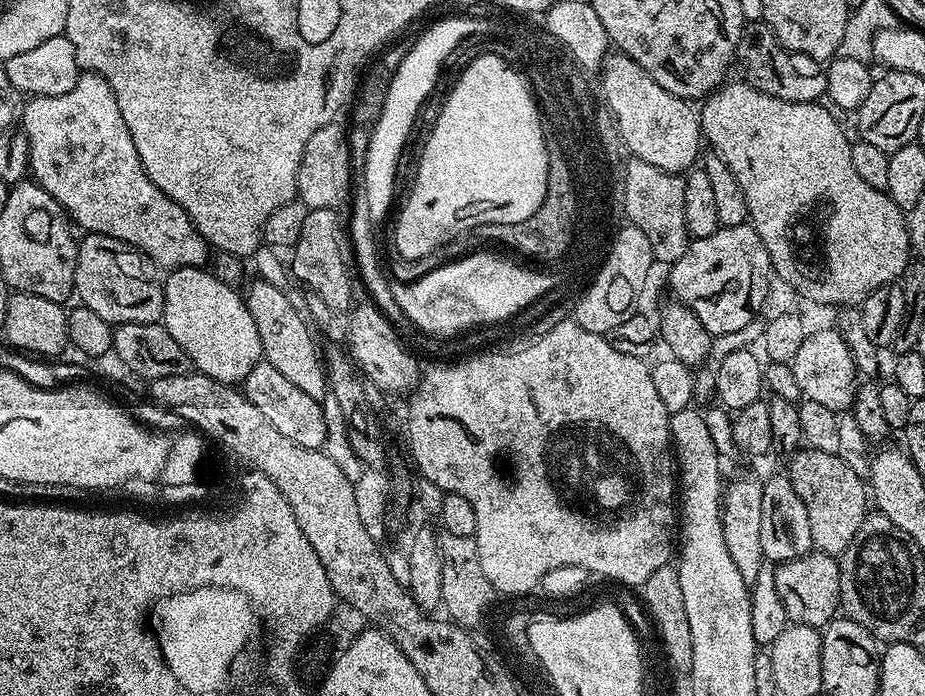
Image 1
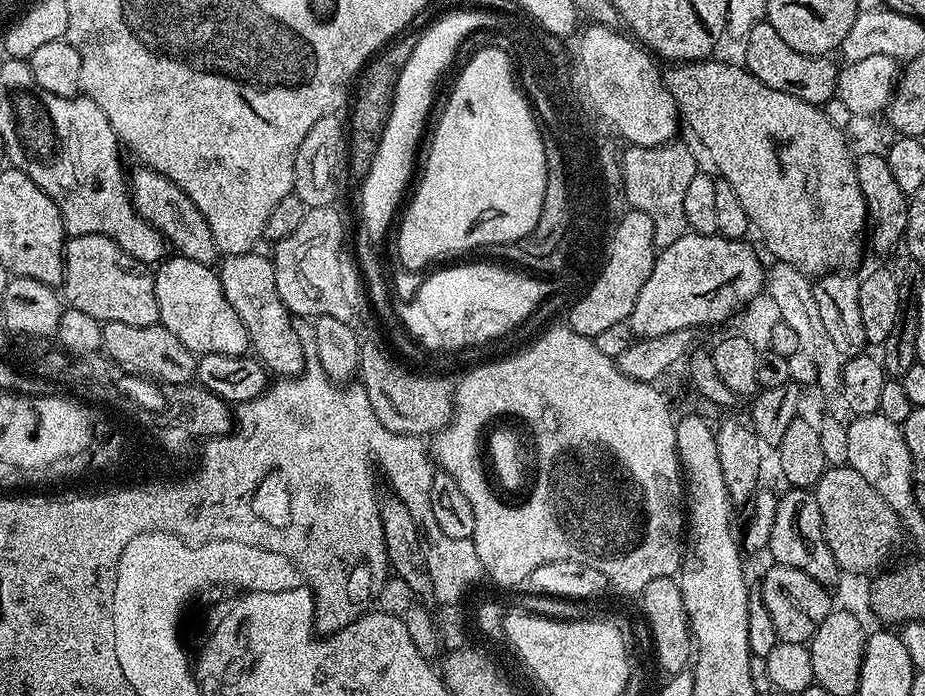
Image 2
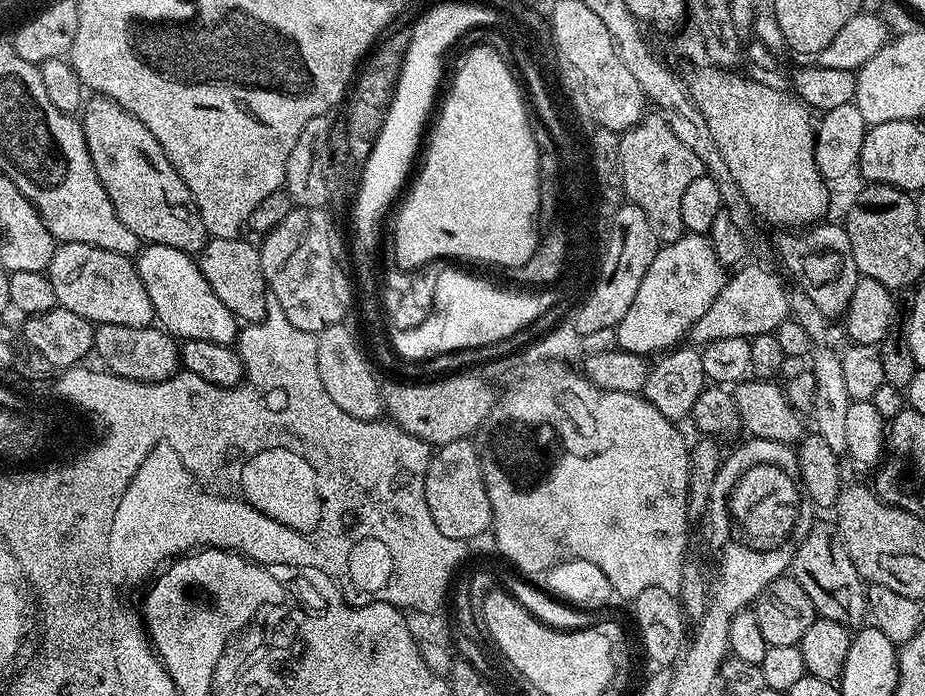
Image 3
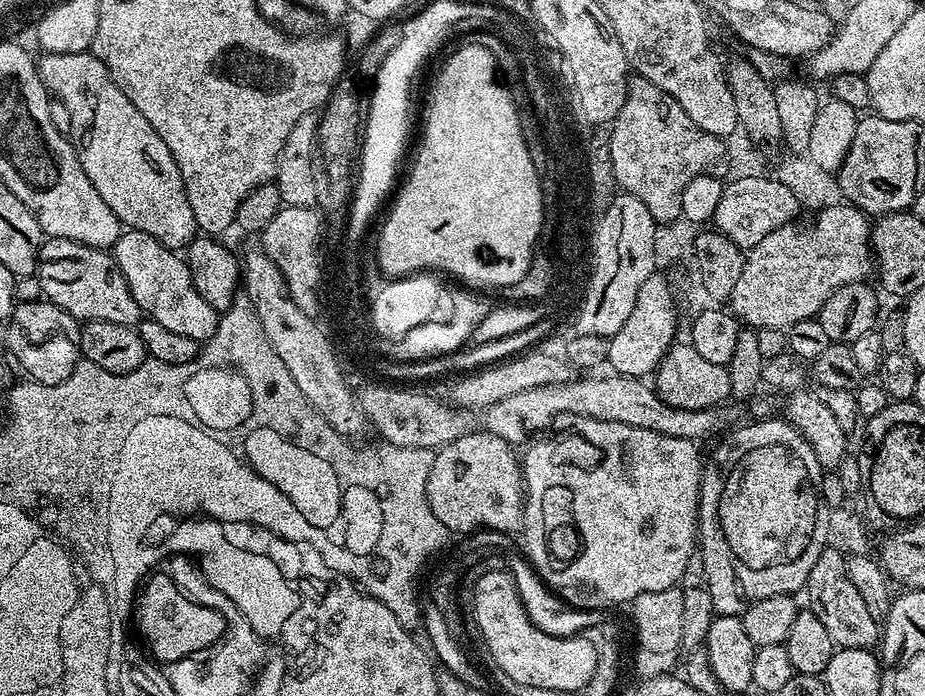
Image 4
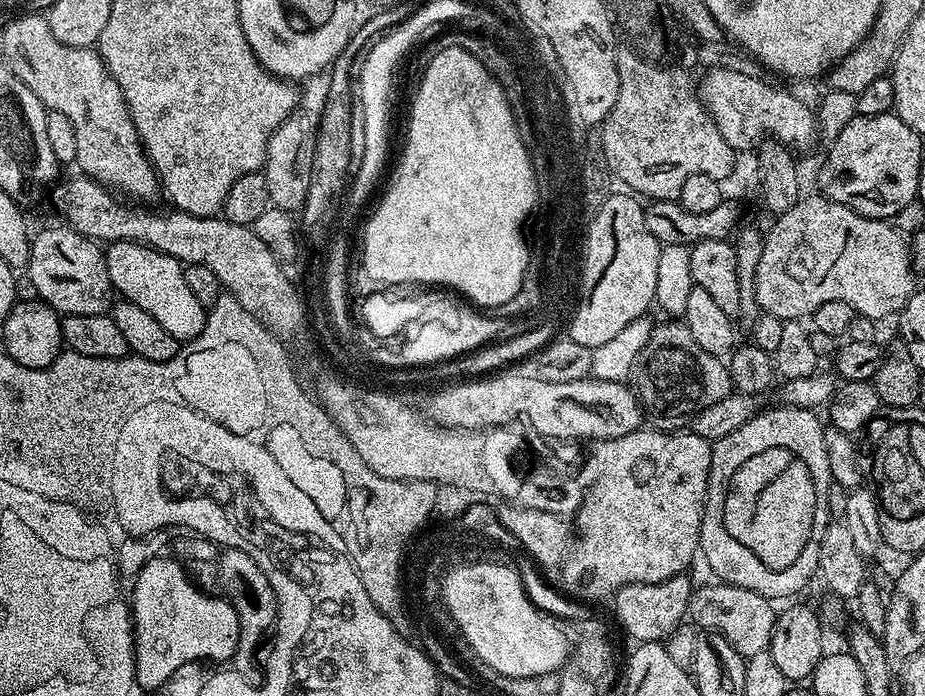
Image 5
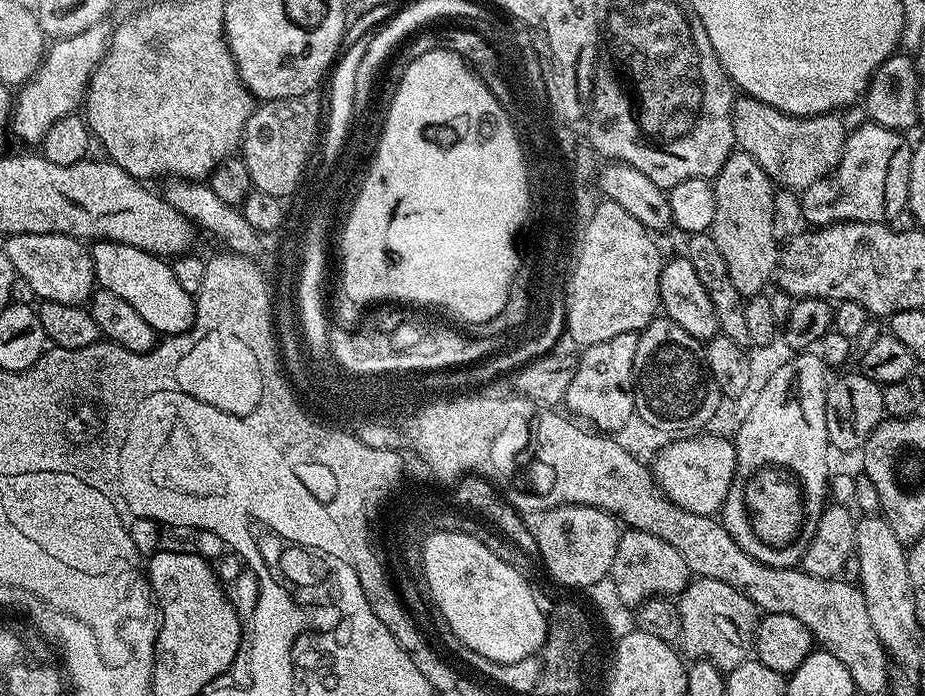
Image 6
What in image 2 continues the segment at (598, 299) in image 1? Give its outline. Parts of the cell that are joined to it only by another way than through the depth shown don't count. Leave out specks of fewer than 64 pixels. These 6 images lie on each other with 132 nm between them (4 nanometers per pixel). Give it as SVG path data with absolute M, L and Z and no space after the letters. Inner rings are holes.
M625 211L614 230L614 236L610 238L608 253L605 258L605 269L599 284L592 289L592 294L588 296L587 300L584 300L583 304L575 309L571 320L566 322L567 327L583 336L595 338L598 334L602 334L602 330L607 330L609 326L618 326L625 323L628 315L634 310L634 302L638 302L638 294L642 291L642 285L646 282L646 278L650 278L650 270L654 270L657 251L654 242L654 222L650 222L650 217L641 212Z

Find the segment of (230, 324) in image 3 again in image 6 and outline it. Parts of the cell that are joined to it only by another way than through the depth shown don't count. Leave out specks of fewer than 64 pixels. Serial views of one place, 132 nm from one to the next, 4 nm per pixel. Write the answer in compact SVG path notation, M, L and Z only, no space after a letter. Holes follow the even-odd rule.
M97 240L91 245L92 265L96 275L96 283L99 287L110 290L118 294L118 298L123 298L125 302L130 302L150 326L161 337L181 336L183 332L189 332L196 322L196 302L186 290L182 290L182 285L178 283L178 278L174 274L171 263L165 257L155 256L146 250L138 250L134 246L126 246L122 242L112 242L110 240Z

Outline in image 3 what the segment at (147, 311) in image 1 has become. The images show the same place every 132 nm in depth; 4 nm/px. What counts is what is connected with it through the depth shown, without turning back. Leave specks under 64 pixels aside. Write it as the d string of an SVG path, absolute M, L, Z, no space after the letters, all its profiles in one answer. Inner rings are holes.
M60 244L46 269L48 280L54 286L57 305L74 310L93 325L149 327L156 320L156 311L142 286L135 263L122 254L85 244Z

